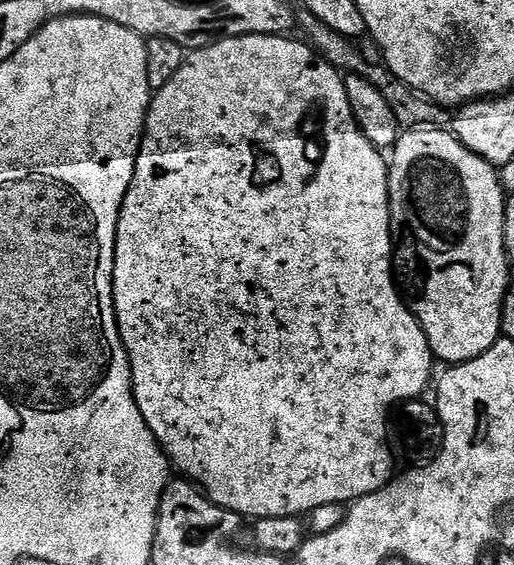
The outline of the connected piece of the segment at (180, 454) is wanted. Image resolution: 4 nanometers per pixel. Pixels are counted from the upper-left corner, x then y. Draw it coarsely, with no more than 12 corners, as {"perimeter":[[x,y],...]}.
{"perimeter":[[305,41],[150,99],[134,399],[257,520],[395,477],[436,359]]}

